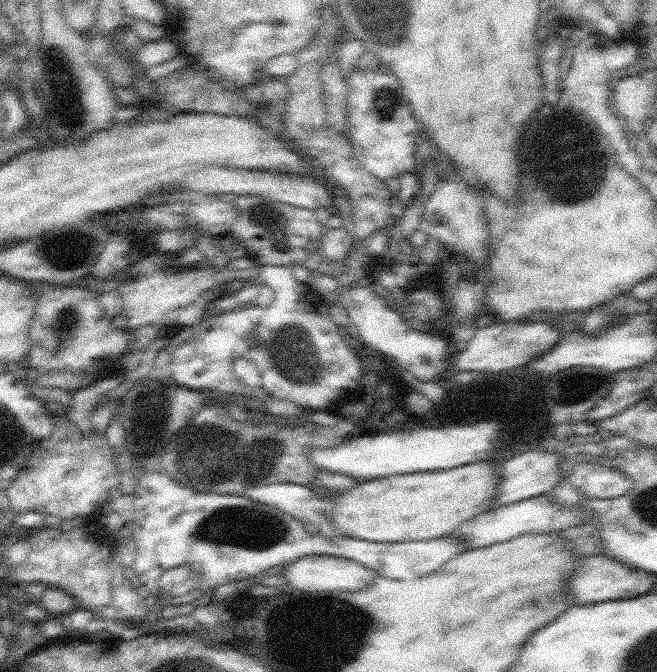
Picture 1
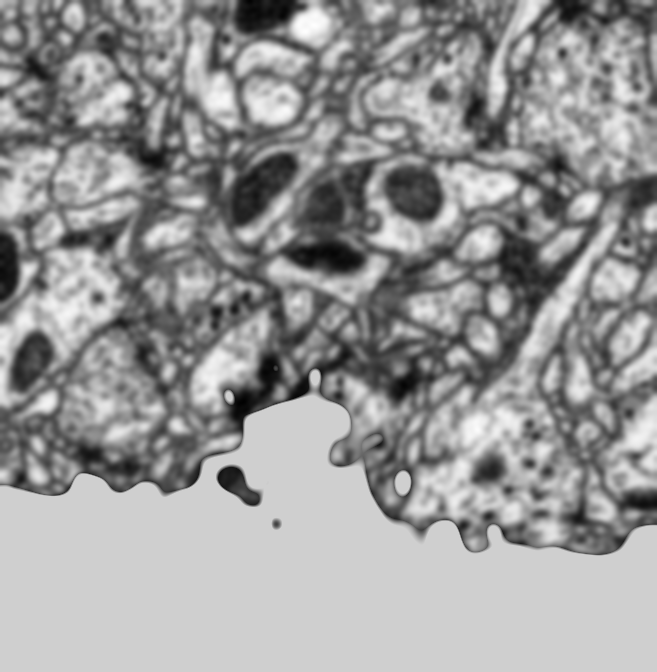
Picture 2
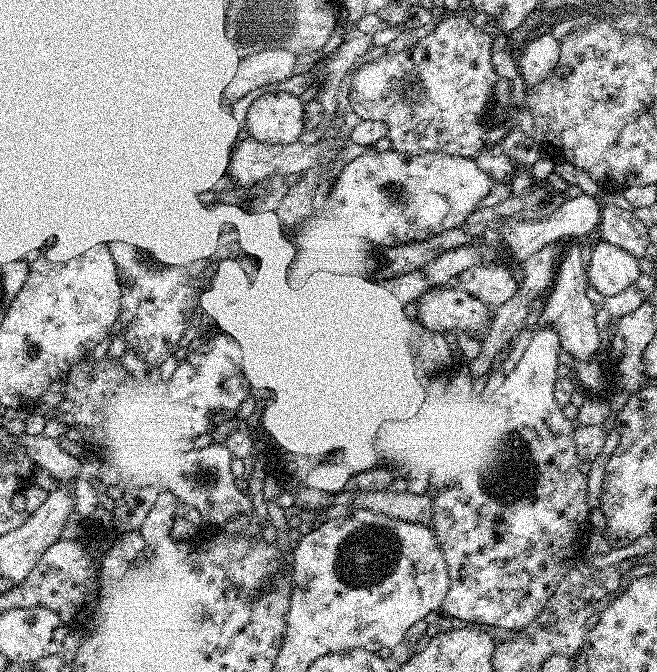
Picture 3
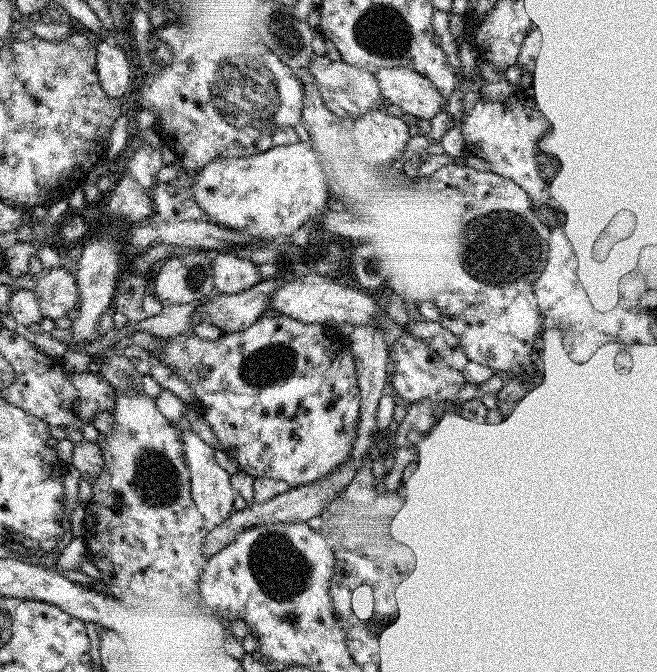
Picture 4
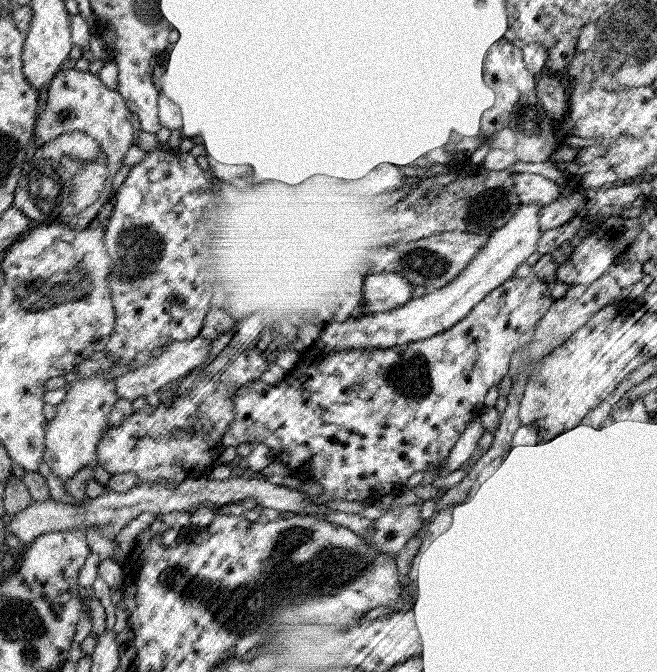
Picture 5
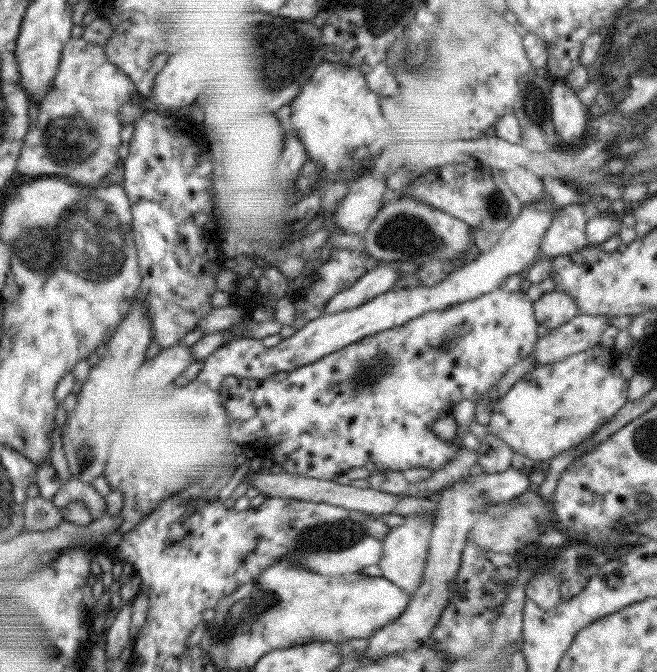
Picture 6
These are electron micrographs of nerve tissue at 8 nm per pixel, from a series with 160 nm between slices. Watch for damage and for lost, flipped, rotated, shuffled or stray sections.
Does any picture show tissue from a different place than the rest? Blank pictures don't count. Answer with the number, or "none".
1

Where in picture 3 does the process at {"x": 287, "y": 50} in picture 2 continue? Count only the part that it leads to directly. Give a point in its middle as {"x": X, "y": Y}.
{"x": 269, "y": 66}

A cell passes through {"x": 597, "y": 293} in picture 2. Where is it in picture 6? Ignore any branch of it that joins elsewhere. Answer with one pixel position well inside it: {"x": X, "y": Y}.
{"x": 555, "y": 310}

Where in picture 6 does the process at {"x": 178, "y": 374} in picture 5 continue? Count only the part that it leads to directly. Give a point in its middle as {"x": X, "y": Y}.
{"x": 161, "y": 371}

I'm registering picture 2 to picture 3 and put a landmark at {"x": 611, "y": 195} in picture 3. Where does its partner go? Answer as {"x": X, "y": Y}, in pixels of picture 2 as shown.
{"x": 601, "y": 197}

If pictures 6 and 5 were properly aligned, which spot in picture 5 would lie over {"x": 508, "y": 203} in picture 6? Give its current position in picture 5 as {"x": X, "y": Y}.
{"x": 503, "y": 199}

